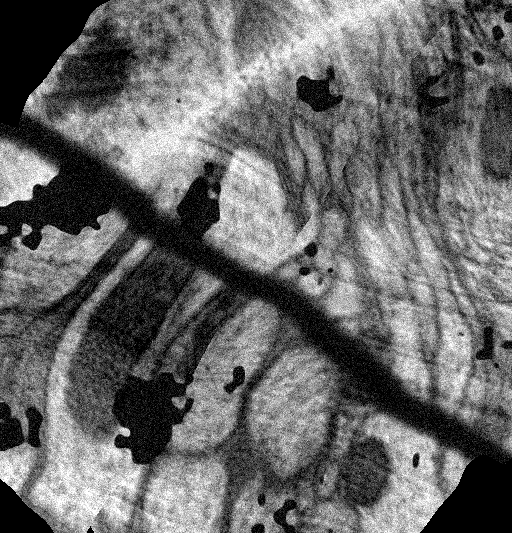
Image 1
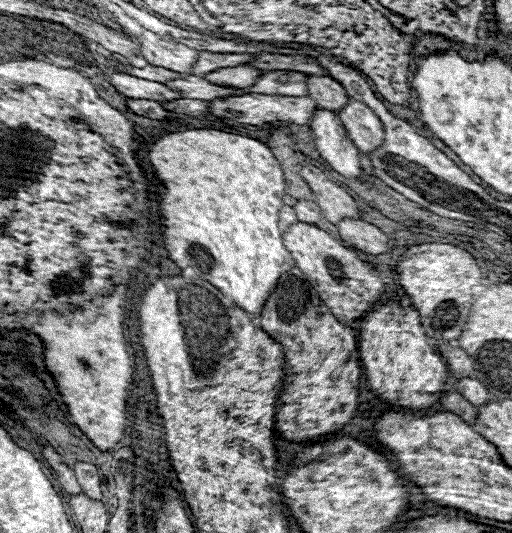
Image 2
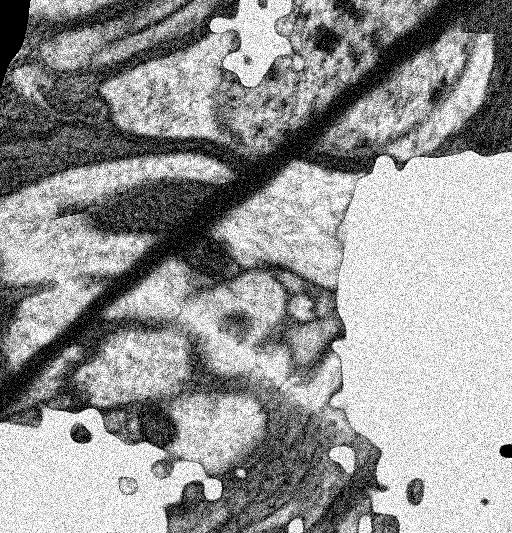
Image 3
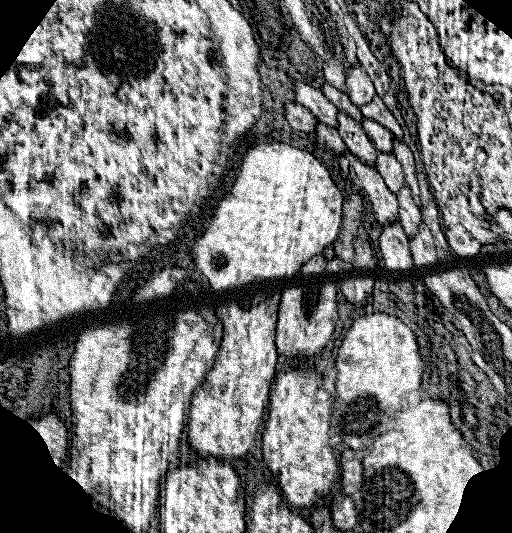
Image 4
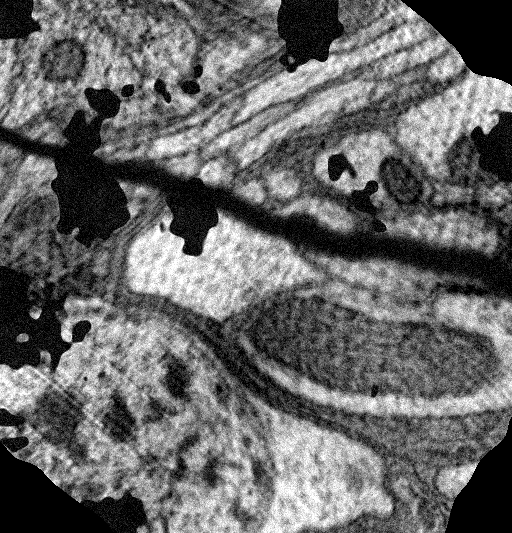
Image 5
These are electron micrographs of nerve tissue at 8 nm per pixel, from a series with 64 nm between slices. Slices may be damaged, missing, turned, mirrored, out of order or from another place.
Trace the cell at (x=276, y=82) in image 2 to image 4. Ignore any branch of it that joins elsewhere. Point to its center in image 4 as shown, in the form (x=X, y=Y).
(x=388, y=166)

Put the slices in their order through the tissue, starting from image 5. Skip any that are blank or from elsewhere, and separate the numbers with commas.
5, 1, 3, 4, 2

